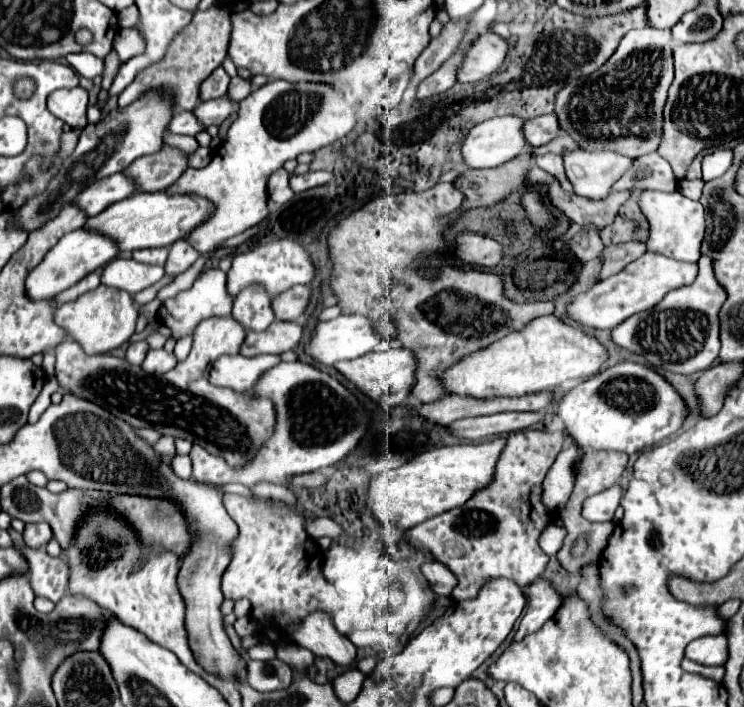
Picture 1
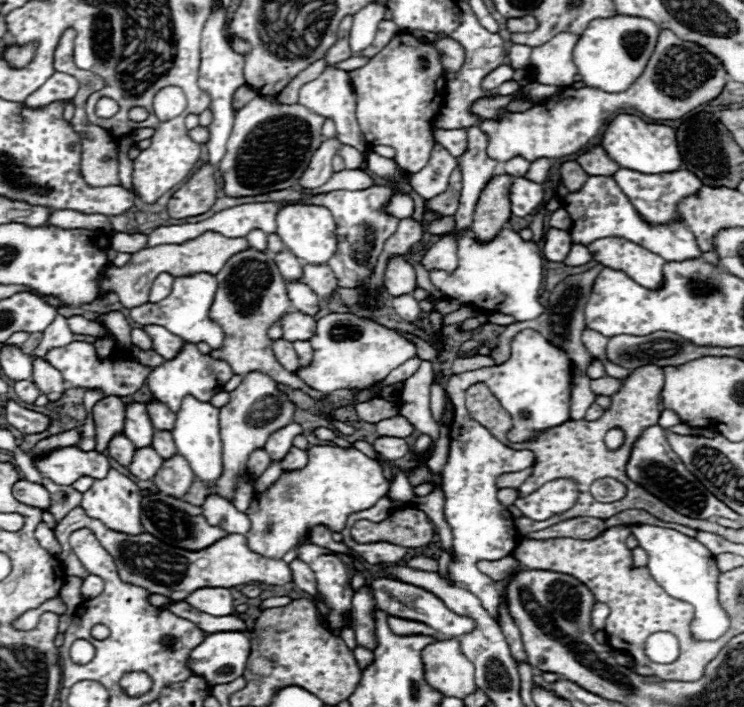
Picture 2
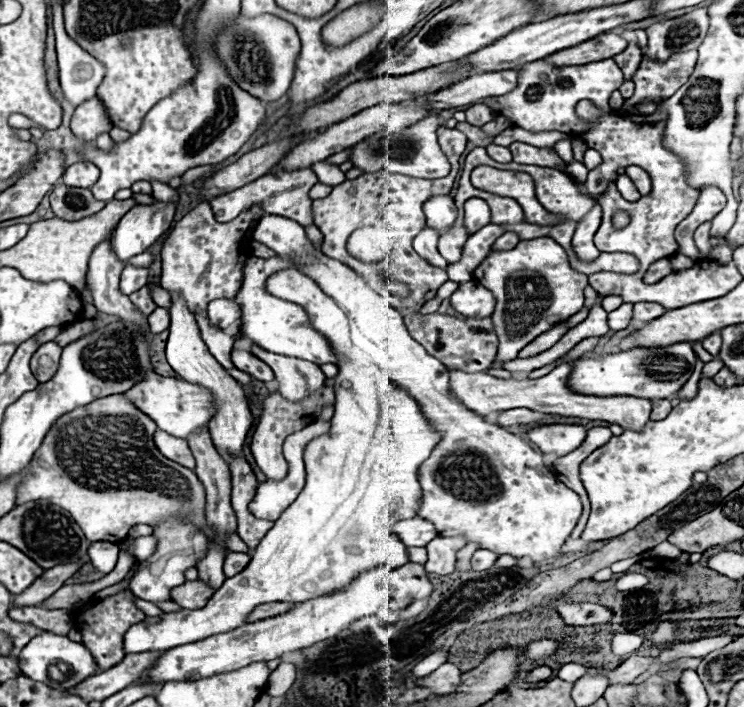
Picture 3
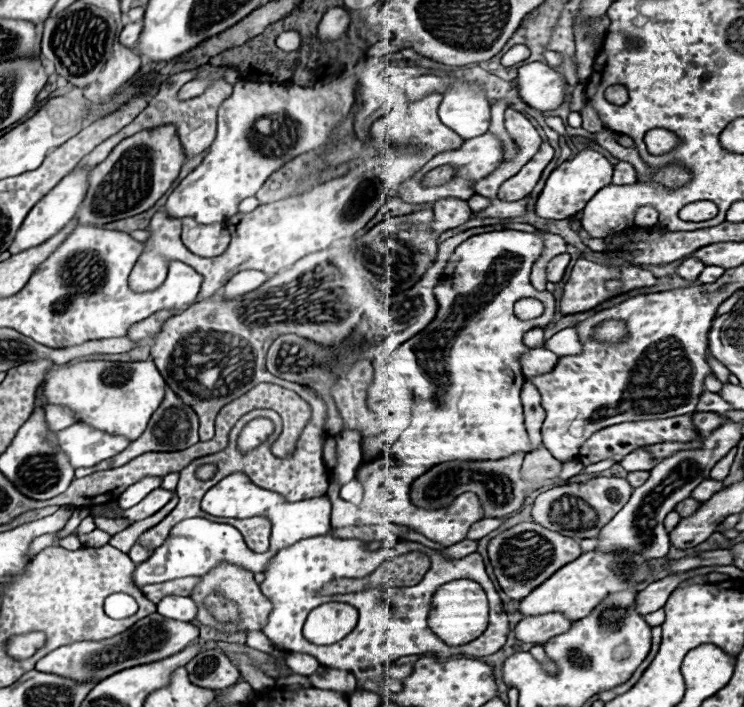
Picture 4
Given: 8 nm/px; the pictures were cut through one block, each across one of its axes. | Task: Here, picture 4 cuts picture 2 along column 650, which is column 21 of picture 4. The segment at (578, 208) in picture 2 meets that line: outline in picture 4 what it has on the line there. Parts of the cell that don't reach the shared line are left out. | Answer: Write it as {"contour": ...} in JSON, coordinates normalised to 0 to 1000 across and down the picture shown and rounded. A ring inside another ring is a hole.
{"contour":[[[121,238],[116,240],[105,240],[105,243],[97,243],[91,249],[86,249],[81,255],[81,260],[75,260],[75,266],[70,266],[70,272],[65,272],[35,306],[35,311],[30,314],[16,348],[11,351],[13,359],[24,359],[24,356],[32,356],[38,351],[46,351],[46,348],[54,348],[59,345],[65,337],[70,337],[75,328],[81,328],[105,300],[105,291],[110,289],[113,283],[113,272],[116,272],[116,249],[118,249]]]}

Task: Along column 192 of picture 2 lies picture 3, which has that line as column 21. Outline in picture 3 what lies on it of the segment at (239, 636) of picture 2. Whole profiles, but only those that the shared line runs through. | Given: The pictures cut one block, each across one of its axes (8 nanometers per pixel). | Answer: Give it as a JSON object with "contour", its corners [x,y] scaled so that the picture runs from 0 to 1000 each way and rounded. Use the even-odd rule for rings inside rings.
{"contour":[[[59,891],[56,897],[46,900],[30,917],[30,922],[24,928],[24,945],[32,950],[35,959],[48,962],[48,965],[59,965],[73,976],[91,976],[91,973],[102,970],[105,965],[116,962],[118,956],[129,953],[126,931],[108,908],[97,908],[89,900],[73,897],[67,891]]]}

